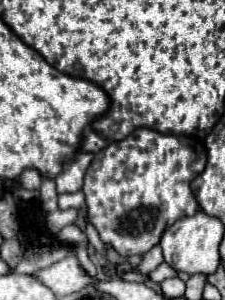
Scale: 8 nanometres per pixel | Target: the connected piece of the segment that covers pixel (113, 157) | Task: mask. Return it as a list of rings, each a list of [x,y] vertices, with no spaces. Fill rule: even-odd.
[[[147,127],[135,129],[123,141],[107,143],[105,149],[95,153],[85,173],[83,193],[85,193],[89,223],[95,225],[95,229],[101,235],[101,241],[111,243],[119,255],[127,257],[127,255],[147,253],[153,245],[161,241],[163,231],[169,225],[173,225],[181,217],[189,217],[199,211],[197,199],[191,191],[191,181],[205,169],[205,161],[207,161],[205,145],[199,139],[185,135],[171,135],[171,133],[163,135]]]

